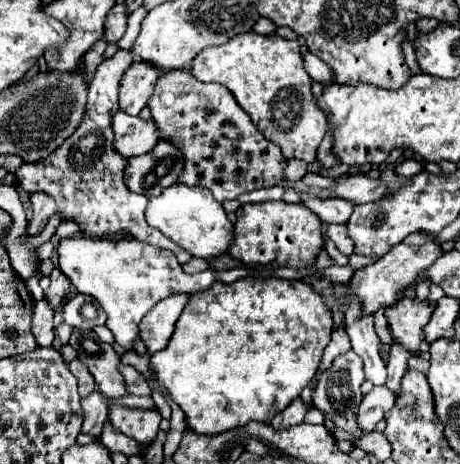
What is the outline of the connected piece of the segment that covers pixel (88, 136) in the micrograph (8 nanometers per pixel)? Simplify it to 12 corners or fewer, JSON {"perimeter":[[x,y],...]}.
{"perimeter":[[132,53],[98,65],[80,129],[16,169],[90,237],[126,233],[192,257],[144,219],[124,185],[112,115]]}

